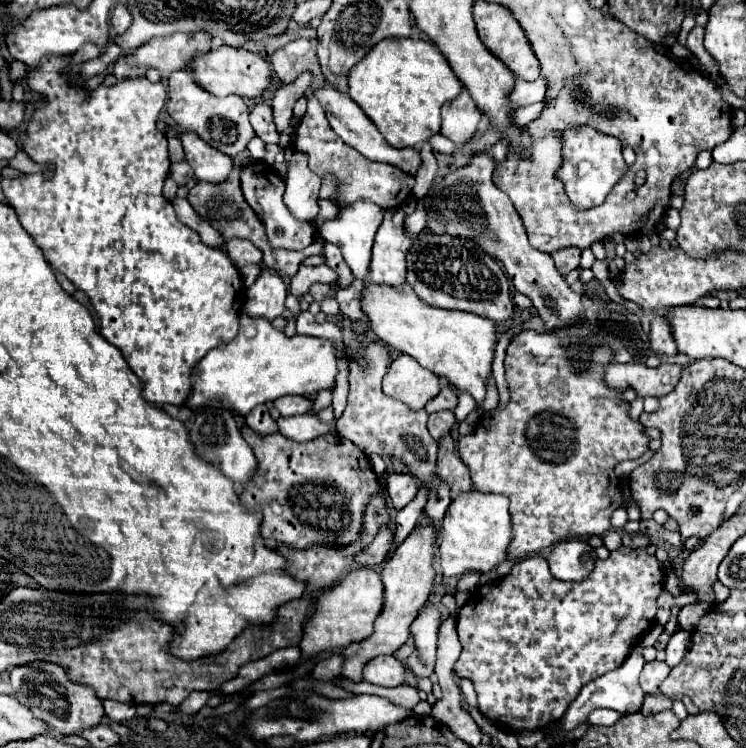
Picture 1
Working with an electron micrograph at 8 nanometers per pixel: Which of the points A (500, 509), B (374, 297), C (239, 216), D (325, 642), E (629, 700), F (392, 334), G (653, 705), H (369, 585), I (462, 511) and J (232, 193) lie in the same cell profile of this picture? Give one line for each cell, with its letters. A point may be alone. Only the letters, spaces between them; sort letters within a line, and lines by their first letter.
A I
B F
C J
D H
E
G

